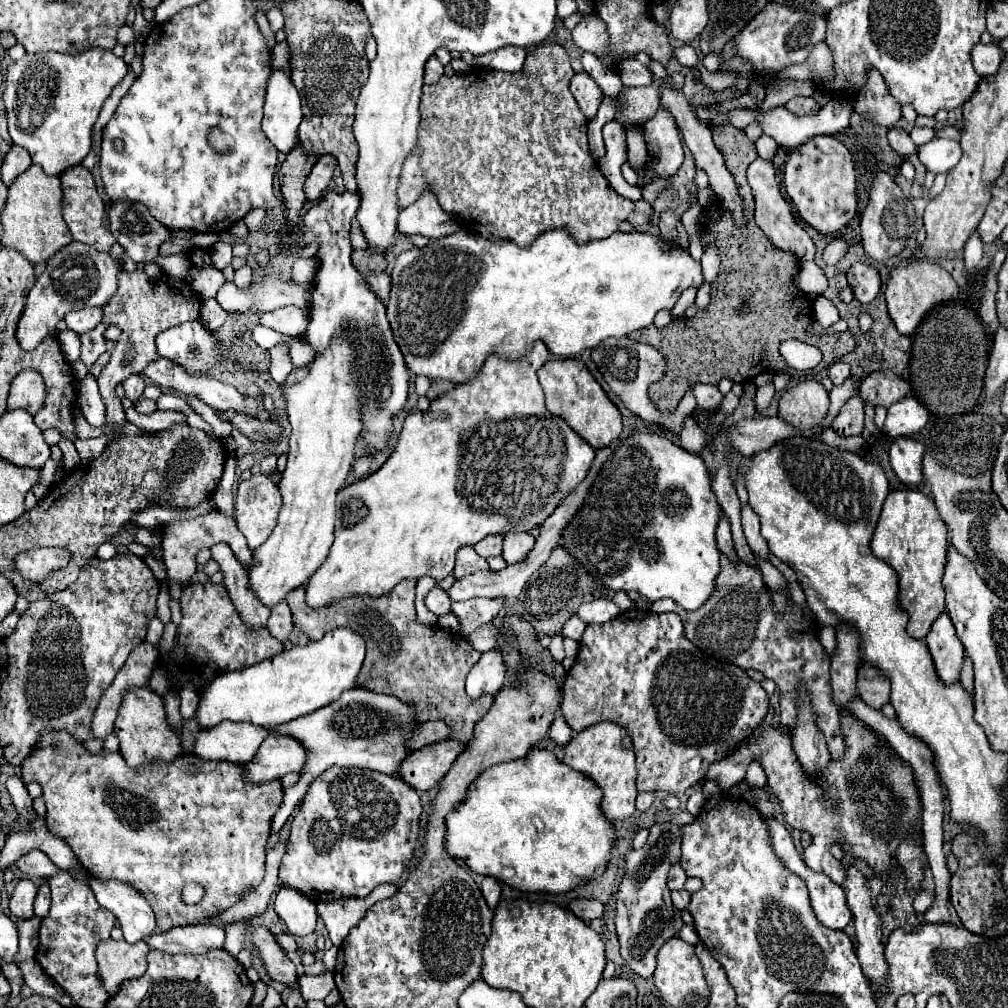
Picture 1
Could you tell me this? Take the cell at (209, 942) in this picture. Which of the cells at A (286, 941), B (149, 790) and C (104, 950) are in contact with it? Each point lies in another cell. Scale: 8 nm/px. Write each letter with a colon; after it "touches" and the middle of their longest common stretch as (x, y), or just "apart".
A: apart
B: touches (180, 925)
C: touches (147, 945)

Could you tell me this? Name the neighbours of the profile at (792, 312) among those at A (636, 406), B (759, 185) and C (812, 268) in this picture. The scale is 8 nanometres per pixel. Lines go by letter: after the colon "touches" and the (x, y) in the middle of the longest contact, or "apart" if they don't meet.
A: touches (663, 410)
B: touches (754, 216)
C: touches (796, 280)

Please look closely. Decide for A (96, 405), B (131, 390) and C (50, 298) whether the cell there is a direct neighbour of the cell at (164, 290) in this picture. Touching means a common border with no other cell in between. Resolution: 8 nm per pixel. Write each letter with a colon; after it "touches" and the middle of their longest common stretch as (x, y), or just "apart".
A: touches (102, 400)
B: touches (129, 375)
C: touches (116, 290)

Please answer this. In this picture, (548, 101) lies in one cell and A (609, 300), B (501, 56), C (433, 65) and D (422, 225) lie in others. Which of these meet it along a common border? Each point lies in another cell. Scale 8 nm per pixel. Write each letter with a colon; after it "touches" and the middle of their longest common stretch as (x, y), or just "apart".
A: touches (537, 237)
B: touches (505, 70)
C: touches (435, 82)
D: touches (437, 203)

